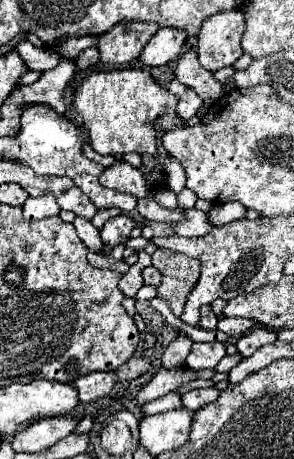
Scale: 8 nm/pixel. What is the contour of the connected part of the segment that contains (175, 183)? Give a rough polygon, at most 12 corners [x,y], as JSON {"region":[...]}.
{"region":[[170,160],[170,190],[182,192],[186,186],[184,168]]}

